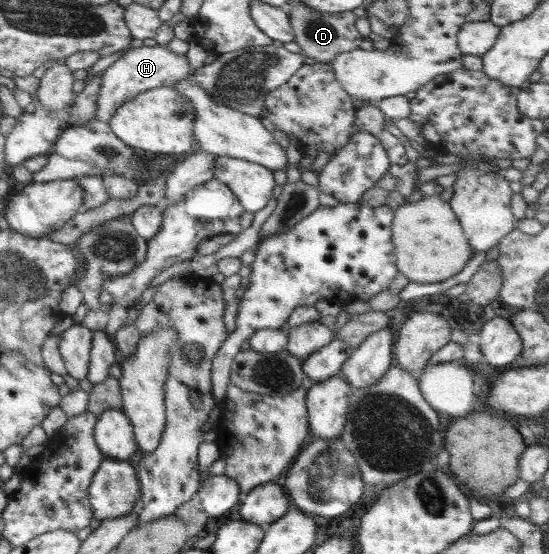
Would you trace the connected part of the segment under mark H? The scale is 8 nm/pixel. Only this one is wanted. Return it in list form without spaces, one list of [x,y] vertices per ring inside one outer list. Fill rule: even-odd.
[[[164,46],[138,47],[124,51],[123,55],[114,60],[112,65],[102,74],[99,95],[96,101],[95,118],[102,123],[109,123],[116,111],[140,93],[157,89],[158,87],[173,86],[176,82],[193,74],[193,69],[186,55],[172,53]]]

